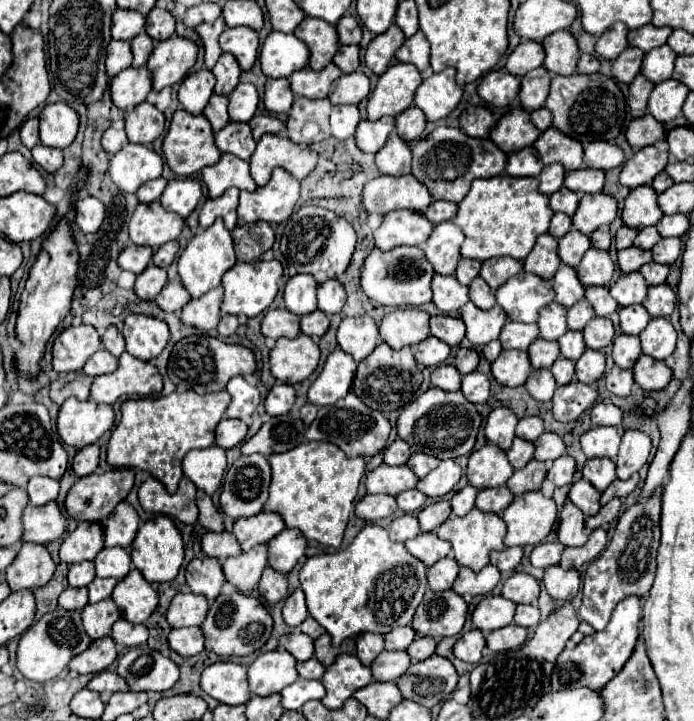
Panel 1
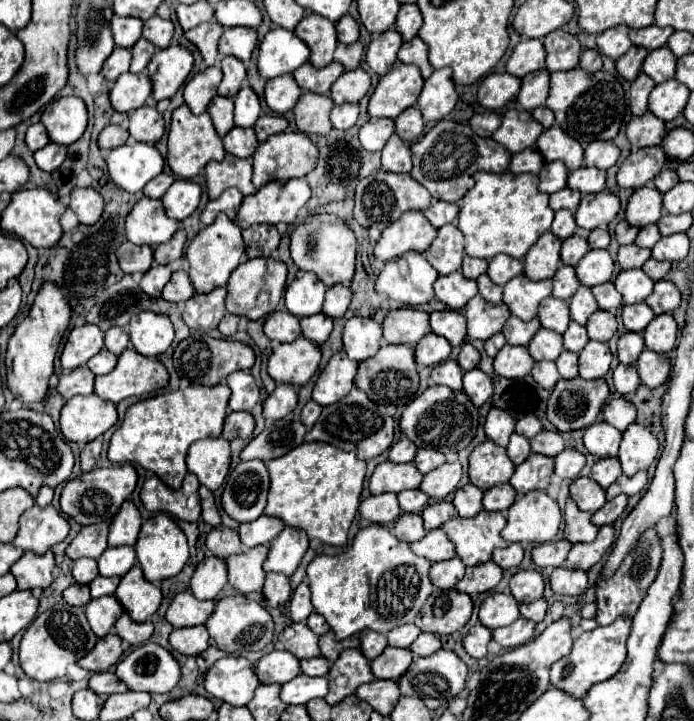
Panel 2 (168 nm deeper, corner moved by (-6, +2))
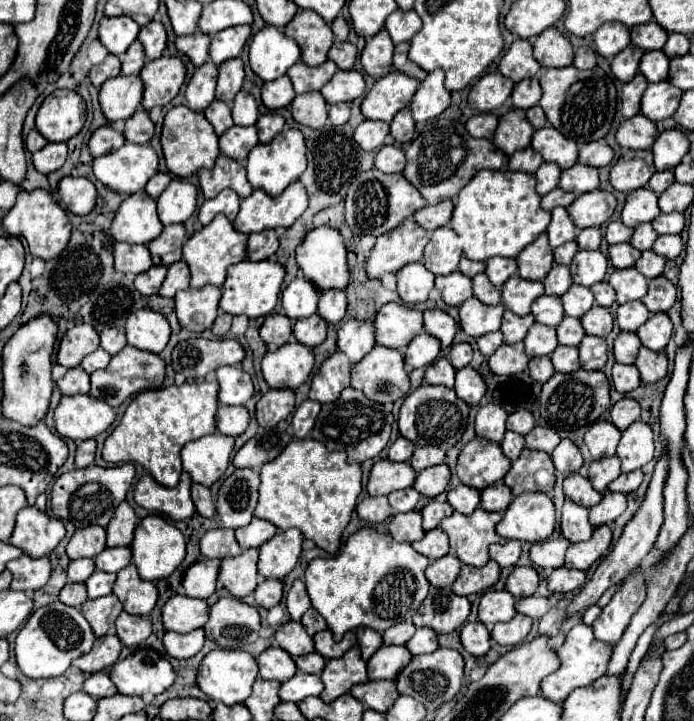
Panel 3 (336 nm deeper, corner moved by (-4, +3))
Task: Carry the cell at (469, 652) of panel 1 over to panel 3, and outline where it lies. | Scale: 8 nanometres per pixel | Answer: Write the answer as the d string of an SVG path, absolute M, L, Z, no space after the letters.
M481 621L467 623L461 629L461 643L463 643L465 651L475 655L475 657L481 657L481 655L485 655L489 651L489 647L491 647L489 641L491 641L489 629Z

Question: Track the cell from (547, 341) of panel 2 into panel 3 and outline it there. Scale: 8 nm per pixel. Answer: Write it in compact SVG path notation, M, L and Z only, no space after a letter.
M535 323L525 337L525 353L529 357L539 357L539 355L551 355L555 351L555 347L559 345L555 329L547 327L547 325L539 325Z

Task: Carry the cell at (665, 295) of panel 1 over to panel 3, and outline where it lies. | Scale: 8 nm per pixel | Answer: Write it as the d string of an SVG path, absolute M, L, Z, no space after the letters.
M661 275L661 277L655 277L653 281L649 281L649 291L641 301L647 305L647 309L651 313L659 313L659 311L669 311L673 307L675 299L677 299L675 285Z

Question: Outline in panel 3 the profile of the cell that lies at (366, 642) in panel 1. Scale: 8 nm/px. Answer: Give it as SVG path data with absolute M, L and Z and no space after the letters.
M359 627L355 633L357 633L357 641L359 641L361 655L367 661L383 645L383 639L381 639L381 635L377 631L367 629L367 627Z

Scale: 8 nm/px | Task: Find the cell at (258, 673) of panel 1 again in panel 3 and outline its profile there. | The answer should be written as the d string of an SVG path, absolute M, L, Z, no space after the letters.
M271 647L271 649L263 651L257 657L257 663L259 663L259 675L263 679L275 679L279 683L291 679L297 671L291 655L279 647Z

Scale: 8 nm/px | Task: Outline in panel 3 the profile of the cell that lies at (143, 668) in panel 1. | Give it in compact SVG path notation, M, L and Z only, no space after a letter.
M143 647L117 661L109 677L123 695L159 695L173 685L175 671L163 655L151 647Z

